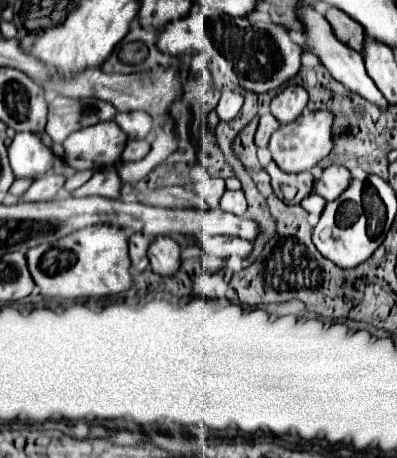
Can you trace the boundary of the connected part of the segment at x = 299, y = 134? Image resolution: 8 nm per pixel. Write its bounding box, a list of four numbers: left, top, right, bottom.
[269,111,333,173]

